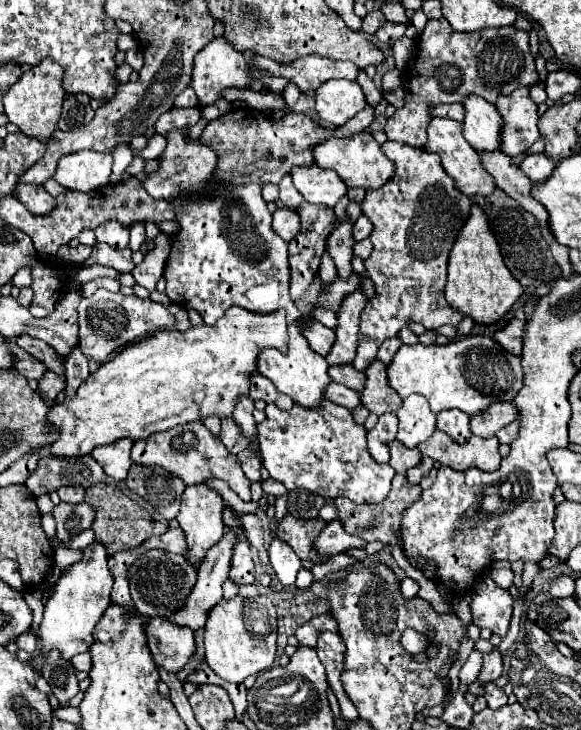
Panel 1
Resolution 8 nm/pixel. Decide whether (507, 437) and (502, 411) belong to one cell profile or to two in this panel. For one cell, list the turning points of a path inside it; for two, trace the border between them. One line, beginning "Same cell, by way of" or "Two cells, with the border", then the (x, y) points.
Two cells, with the border (495, 436), (495, 434), (500, 429), (502, 429), (502, 427), (506, 427), (506, 425), (509, 425), (510, 423), (513, 423), (515, 420), (517, 420)

